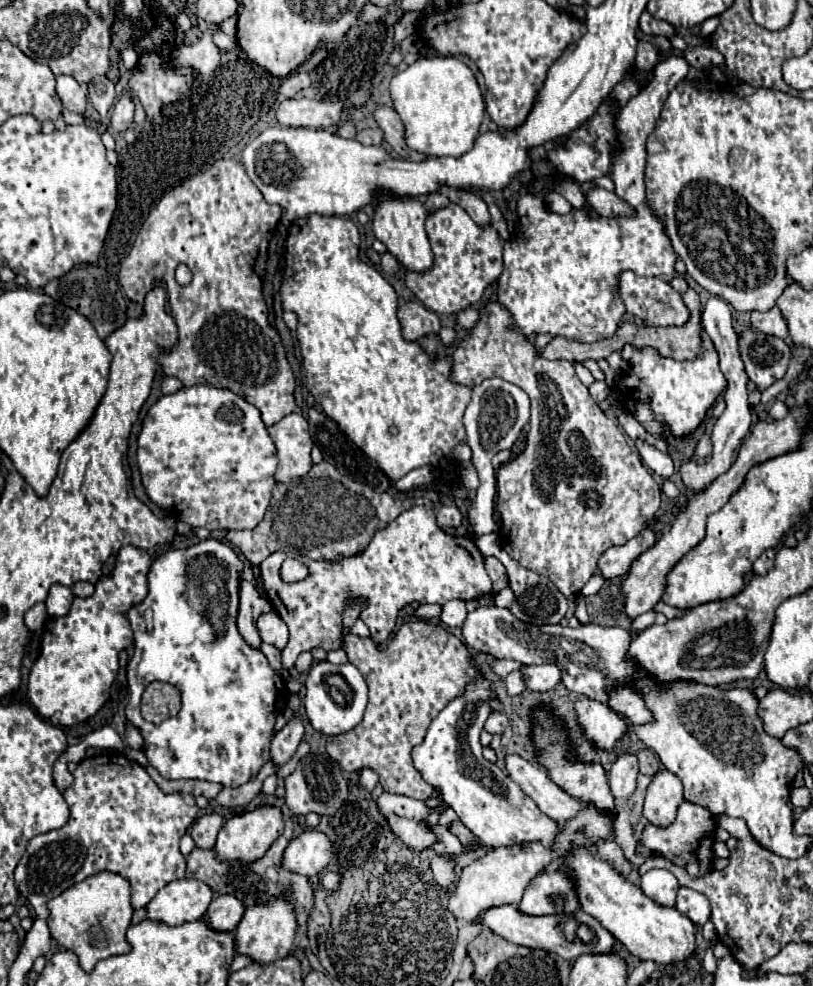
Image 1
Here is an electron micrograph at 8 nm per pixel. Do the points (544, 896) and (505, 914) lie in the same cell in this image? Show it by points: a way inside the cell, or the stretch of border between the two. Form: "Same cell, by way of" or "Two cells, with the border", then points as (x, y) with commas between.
Two cells, with the border (517, 906), (517, 908), (520, 911), (522, 911), (522, 913), (527, 913), (531, 916), (553, 915), (562, 913), (572, 914), (581, 908)

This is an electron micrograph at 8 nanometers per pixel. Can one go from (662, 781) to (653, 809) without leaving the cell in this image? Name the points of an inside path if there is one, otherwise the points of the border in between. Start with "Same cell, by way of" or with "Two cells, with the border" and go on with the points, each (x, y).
Same cell, by way of (656, 786)

